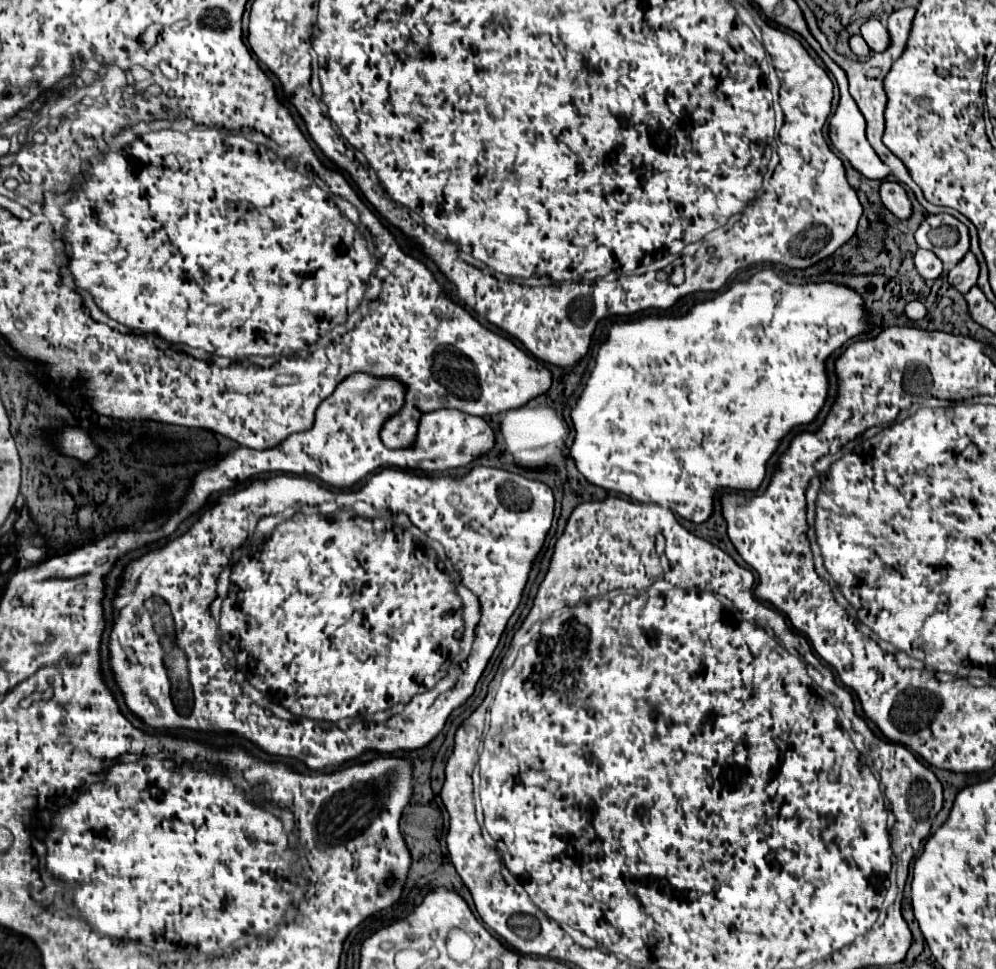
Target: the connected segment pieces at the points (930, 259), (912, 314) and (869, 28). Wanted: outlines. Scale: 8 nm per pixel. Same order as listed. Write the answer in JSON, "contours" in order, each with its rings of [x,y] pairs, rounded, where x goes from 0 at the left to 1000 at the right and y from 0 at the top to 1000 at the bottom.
{"contours":[[[[922,257],[920,263],[918,263],[918,271],[920,271],[922,282],[924,282],[928,288],[940,288],[940,286],[944,286],[944,282],[948,280],[946,269],[944,269],[938,261],[934,261],[934,259]]],[[[916,311],[916,313],[910,315],[910,325],[914,329],[926,329],[928,325],[932,325],[932,319],[930,319],[930,315],[926,311]]],[[[871,20],[865,26],[863,34],[865,34],[865,38],[869,40],[869,44],[873,46],[876,53],[890,53],[890,49],[894,49],[892,28],[884,20]]]]}

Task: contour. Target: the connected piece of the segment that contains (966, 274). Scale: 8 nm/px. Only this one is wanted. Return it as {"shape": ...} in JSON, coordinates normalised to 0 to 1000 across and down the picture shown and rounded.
{"shape":[[[972,261],[960,276],[956,276],[952,280],[952,290],[954,294],[958,294],[964,302],[974,300],[980,290],[982,290],[982,282],[984,282],[984,273],[978,265],[978,261]]]}

